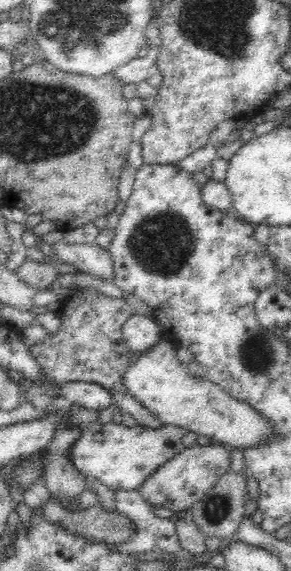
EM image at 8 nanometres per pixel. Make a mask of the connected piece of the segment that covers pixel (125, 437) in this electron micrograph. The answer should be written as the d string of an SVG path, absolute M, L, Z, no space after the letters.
M96 422L82 432L83 436L71 450L72 465L84 475L96 477L112 490L134 490L164 463L184 450L182 438L187 430L162 423L156 428L142 425L128 427L122 423Z

